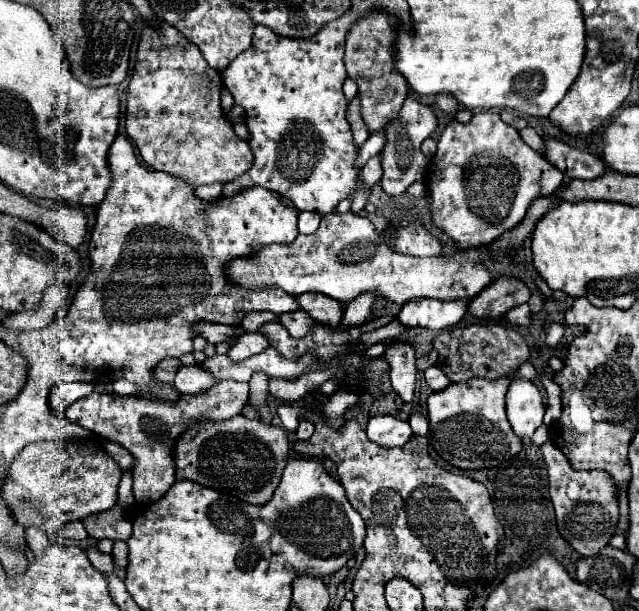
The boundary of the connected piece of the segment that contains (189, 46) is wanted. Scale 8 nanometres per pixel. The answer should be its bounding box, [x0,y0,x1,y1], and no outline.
[127,21,253,187]

